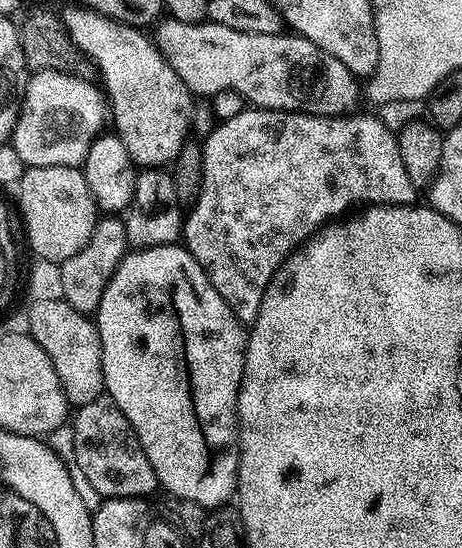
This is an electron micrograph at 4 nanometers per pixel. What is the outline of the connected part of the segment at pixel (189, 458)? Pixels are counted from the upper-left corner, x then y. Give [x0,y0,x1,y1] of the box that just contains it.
[96,244,247,508]

